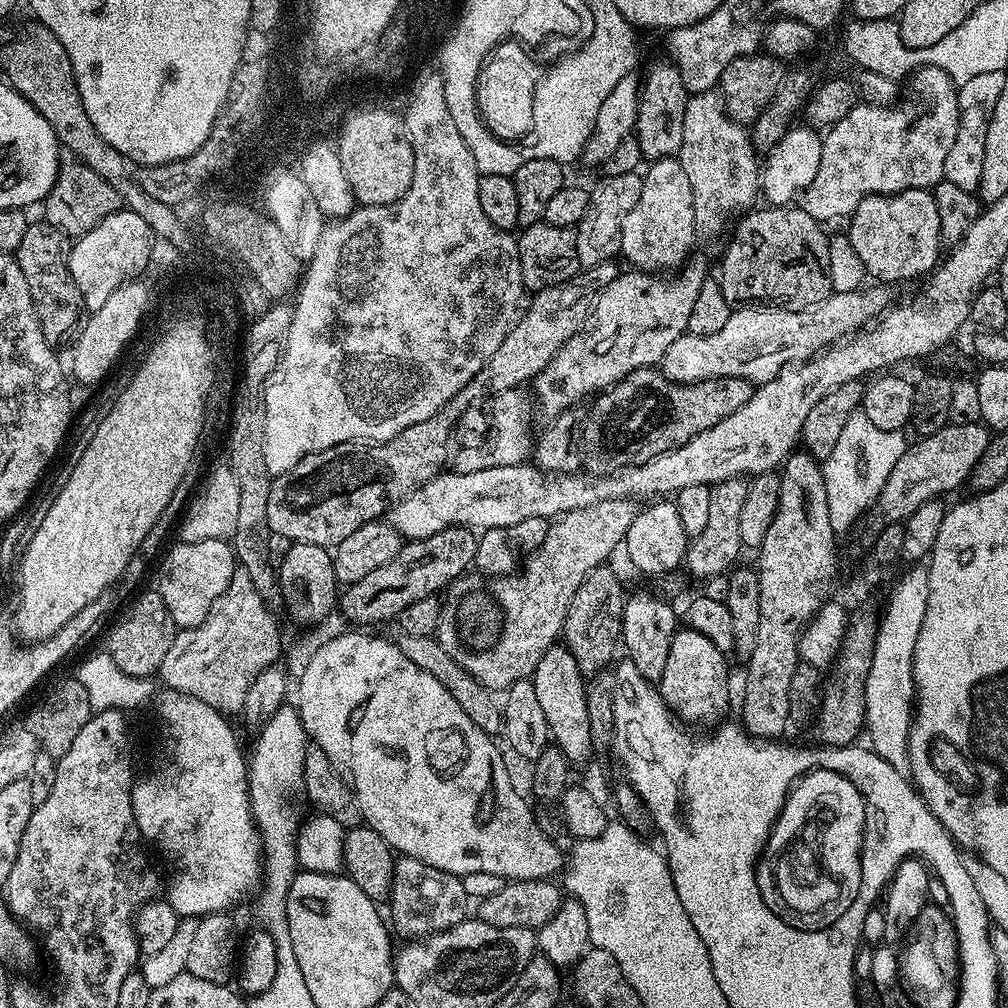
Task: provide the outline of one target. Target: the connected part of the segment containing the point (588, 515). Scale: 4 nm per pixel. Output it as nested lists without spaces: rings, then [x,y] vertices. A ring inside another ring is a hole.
[[[614,498],[596,502],[594,506],[586,506],[582,510],[566,512],[549,527],[546,538],[535,552],[523,561],[522,570],[511,576],[465,574],[453,580],[443,593],[435,632],[442,650],[458,662],[460,670],[470,673],[489,690],[507,690],[520,680],[529,679],[542,654],[546,654],[546,650],[561,639],[568,607],[578,586],[582,586],[584,579],[607,561],[604,559],[615,548],[623,545],[624,536],[630,530],[630,522],[634,522],[637,511],[637,501]]]

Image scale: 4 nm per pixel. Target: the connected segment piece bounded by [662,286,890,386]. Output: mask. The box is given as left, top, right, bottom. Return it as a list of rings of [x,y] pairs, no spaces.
[[[884,286],[865,287],[859,292],[833,292],[822,302],[814,306],[806,306],[802,310],[786,310],[785,308],[769,308],[767,306],[740,306],[726,318],[726,326],[722,326],[715,334],[705,336],[679,336],[666,350],[662,361],[662,371],[668,379],[676,384],[693,384],[714,378],[742,378],[749,380],[753,386],[765,384],[770,378],[777,376],[789,364],[800,364],[822,352],[837,340],[857,332],[865,324],[871,324],[889,307],[889,289]]]

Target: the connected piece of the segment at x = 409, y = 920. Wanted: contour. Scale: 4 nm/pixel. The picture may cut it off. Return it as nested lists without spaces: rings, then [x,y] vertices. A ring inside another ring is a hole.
[[[400,856],[394,866],[391,904],[391,927],[395,931],[397,928],[404,938],[423,938],[461,924],[469,915],[470,897],[466,894],[461,877],[434,866],[426,866],[426,862],[418,862],[418,858]]]

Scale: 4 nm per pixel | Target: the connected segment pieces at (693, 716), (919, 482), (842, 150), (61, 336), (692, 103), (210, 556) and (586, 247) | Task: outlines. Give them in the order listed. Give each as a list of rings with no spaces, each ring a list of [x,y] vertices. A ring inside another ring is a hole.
[[[687,626],[676,631],[658,687],[661,698],[676,713],[677,720],[696,726],[692,724],[715,725],[721,719],[719,716],[728,708],[728,664],[724,660],[727,660],[725,653],[720,652],[706,634],[698,634],[698,630]]]
[[[949,423],[942,430],[929,436],[920,436],[917,444],[909,443],[902,458],[886,478],[879,498],[876,499],[874,512],[881,516],[884,524],[895,524],[914,514],[924,502],[936,497],[947,497],[947,492],[967,485],[978,458],[982,458],[990,439],[990,432],[983,423],[953,424]]]
[[[934,65],[917,68],[910,76],[911,82],[912,100],[901,99],[899,102],[890,104],[888,107],[858,102],[854,106],[854,110],[850,110],[850,114],[846,114],[846,118],[842,118],[823,133],[822,162],[818,166],[818,174],[814,174],[814,182],[810,182],[810,186],[802,197],[802,206],[806,210],[806,214],[810,214],[810,218],[821,222],[836,220],[839,216],[848,218],[851,217],[852,211],[868,196],[892,196],[896,192],[901,192],[907,188],[926,188],[932,190],[944,179],[946,154],[950,154],[950,146],[954,146],[954,138],[958,138],[958,98],[956,97],[958,85],[951,80],[947,72]]]
[[[46,222],[39,223],[29,223],[14,255],[22,274],[26,274],[26,286],[30,286],[30,298],[34,302],[34,310],[38,314],[38,322],[46,342],[53,346],[64,343],[67,345],[70,337],[79,329],[86,312],[82,294],[78,294],[78,286],[74,286],[74,278],[70,274],[73,241],[62,230]]]
[[[719,91],[689,95],[678,159],[682,170],[686,170],[690,194],[694,194],[694,222],[701,237],[718,235],[728,219],[730,224],[733,218],[749,211],[761,195],[762,164],[759,159],[756,161],[757,145],[748,131],[745,125],[728,117]]]
[[[207,540],[206,542],[176,542],[176,545],[163,553],[160,564],[160,585],[158,591],[170,618],[174,618],[177,629],[193,628],[210,614],[214,602],[222,598],[230,578],[235,574],[238,561],[228,540]]]
[[[639,171],[617,176],[604,176],[596,185],[591,185],[588,198],[588,209],[582,222],[574,231],[578,238],[578,258],[581,269],[593,268],[603,260],[615,261],[620,256],[622,242],[622,222],[630,210],[634,210],[634,202],[638,202],[638,194],[642,194],[643,175]]]

